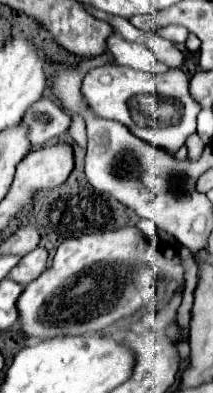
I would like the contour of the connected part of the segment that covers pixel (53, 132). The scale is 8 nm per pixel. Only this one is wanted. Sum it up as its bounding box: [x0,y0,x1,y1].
[21,96,71,146]

